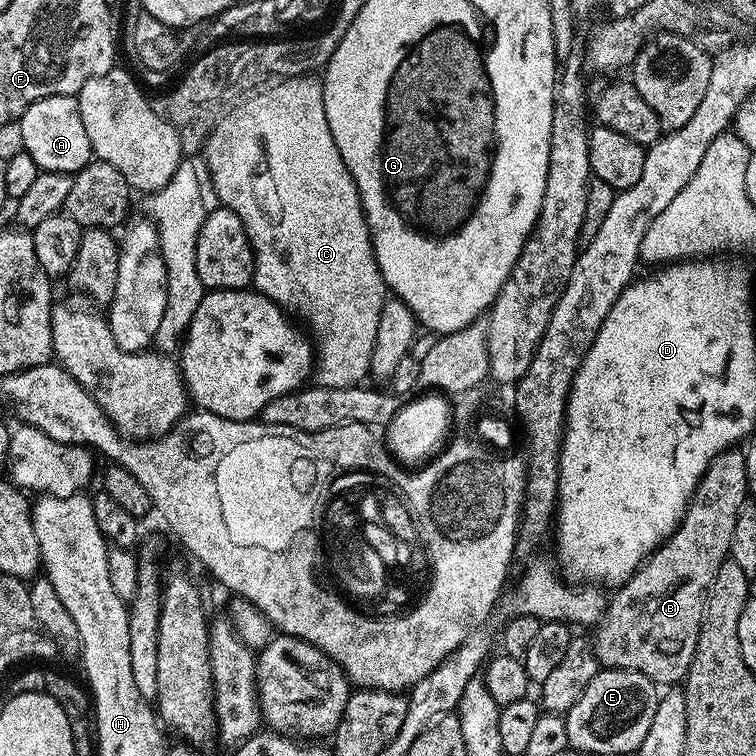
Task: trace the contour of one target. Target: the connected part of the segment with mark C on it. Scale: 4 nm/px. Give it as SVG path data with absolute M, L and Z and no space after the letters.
M309 74L280 78L268 87L249 95L220 117L203 146L204 164L220 199L217 201L234 210L246 226L256 256L252 275L255 291L309 324L314 341L315 383L321 388L355 388L369 379L370 354L374 354L378 318L382 318L386 299L386 285L378 270L358 186L342 162L342 154L338 154L334 134L330 134L323 83Z

